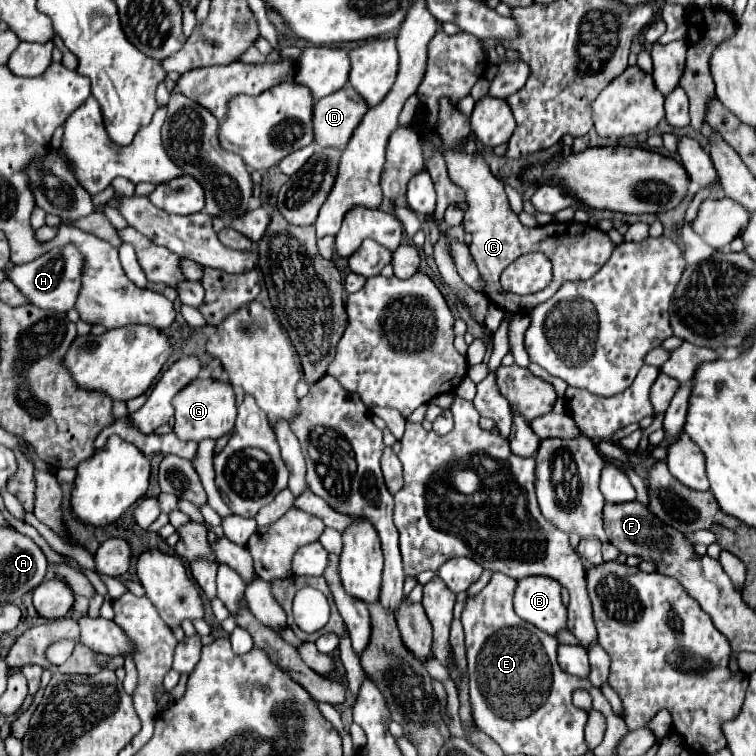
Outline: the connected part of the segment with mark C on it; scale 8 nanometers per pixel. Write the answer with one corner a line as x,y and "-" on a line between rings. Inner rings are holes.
448,100
440,102
438,132
448,148
444,160
446,160
450,178
468,192
466,194
468,210
464,214
462,224
464,224
464,230
472,234
470,254
484,280
484,294
488,296
490,304
494,304
500,310
510,312
510,314
530,314
538,304
542,304
544,300
550,300
550,296
556,294
556,290
562,286
564,280
586,280
586,278
594,276
594,272
598,272
598,268
602,268
602,264
606,264
606,260
610,260
610,252
614,250
614,244
608,238
608,234
602,232
600,228
592,228
588,224
580,224
574,220
572,222
550,222
550,224
536,226
536,228
522,226
518,216
512,212
512,208
508,204
502,182
496,176
492,176
484,158
478,152
464,154
460,150
460,142
466,136
470,136
470,122
462,116
462,112
458,108
454,110
-
528,252
544,252
552,260
552,266
556,268
556,280
552,280
552,284
548,288
528,294
528,296
510,294
500,286
500,274
518,256
528,254

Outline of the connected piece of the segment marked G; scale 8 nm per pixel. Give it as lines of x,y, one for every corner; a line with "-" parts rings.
198,378
174,398
174,408
176,408
174,434
180,440
192,440
192,442
202,442
206,438
218,440
234,428
236,404
234,404
234,390
230,384
224,384
212,378
206,378
206,380

